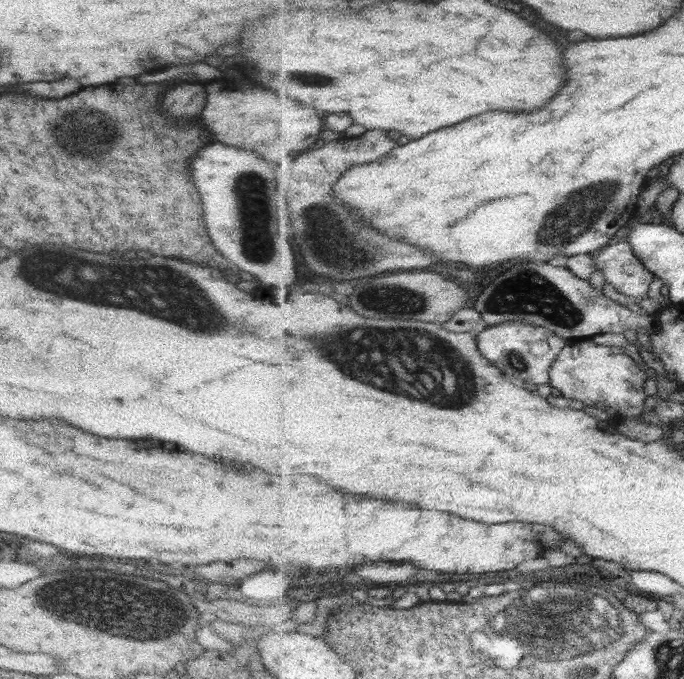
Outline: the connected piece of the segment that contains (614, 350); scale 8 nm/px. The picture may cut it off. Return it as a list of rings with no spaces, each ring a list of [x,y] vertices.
[[[591,339],[569,341],[553,364],[550,376],[550,384],[561,395],[604,410],[610,418],[618,415],[629,419],[642,415],[645,410],[647,374],[631,356],[625,354],[625,348],[621,346],[595,344]]]

